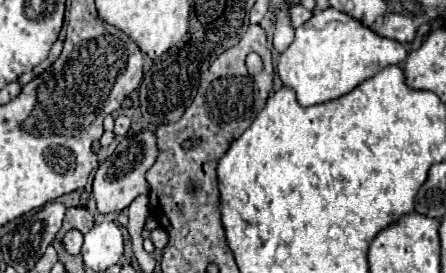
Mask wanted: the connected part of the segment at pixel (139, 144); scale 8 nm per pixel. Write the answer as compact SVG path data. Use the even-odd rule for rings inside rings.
M140 132L130 138L122 138L114 150L114 154L98 166L94 184L92 184L92 198L98 204L100 214L110 212L122 212L136 196L148 194L148 182L146 182L146 170L156 162L156 138L152 132Z

